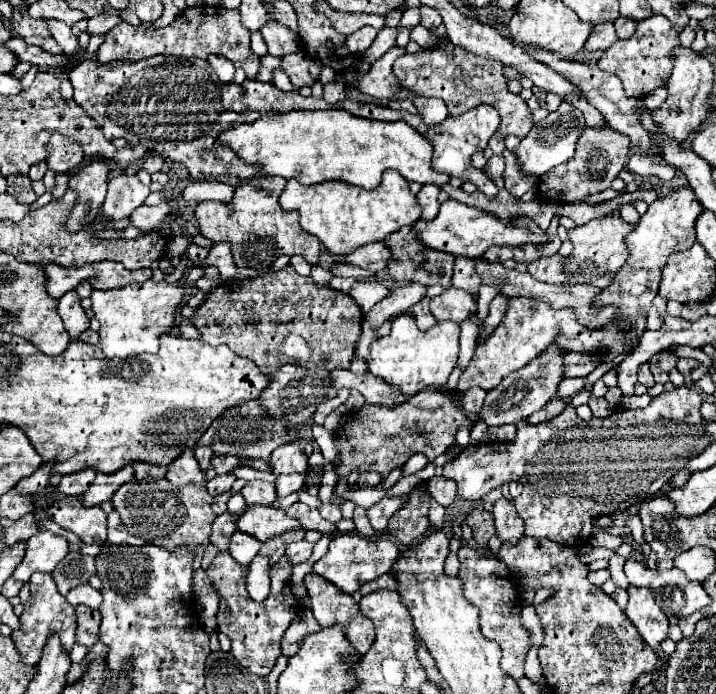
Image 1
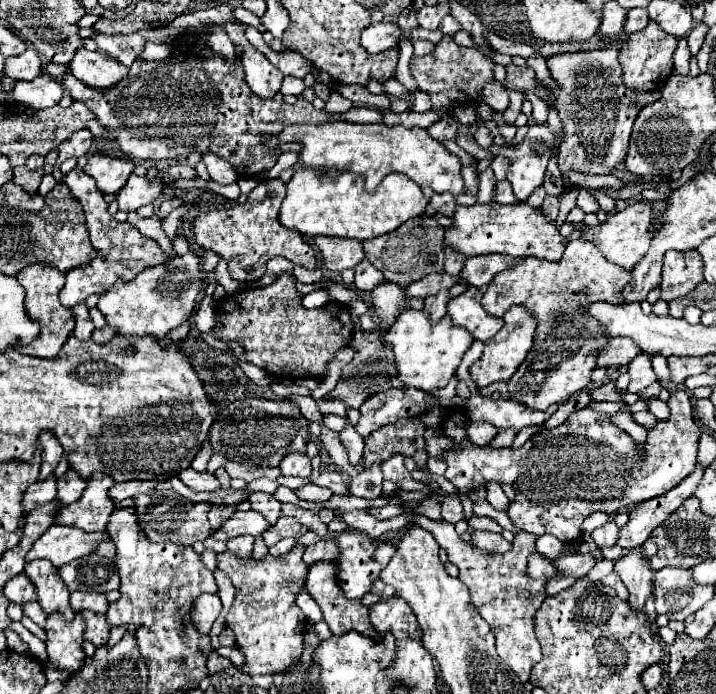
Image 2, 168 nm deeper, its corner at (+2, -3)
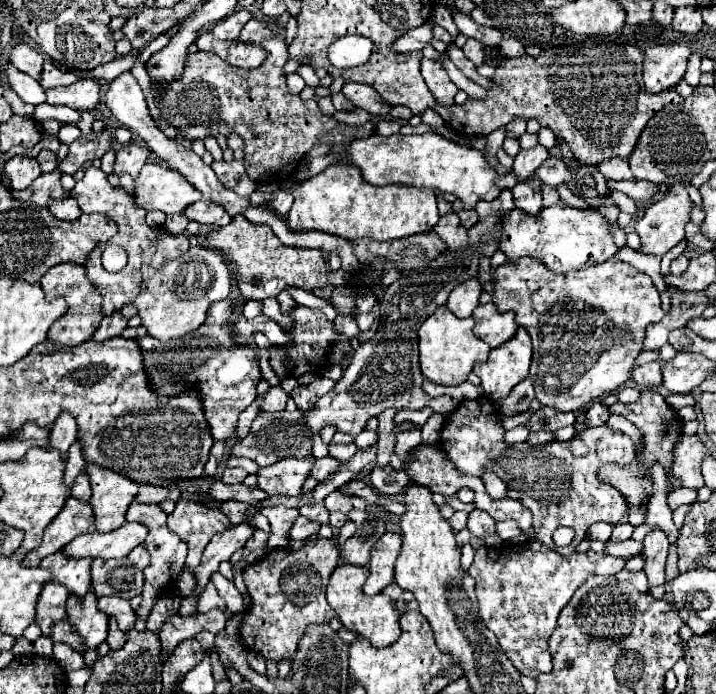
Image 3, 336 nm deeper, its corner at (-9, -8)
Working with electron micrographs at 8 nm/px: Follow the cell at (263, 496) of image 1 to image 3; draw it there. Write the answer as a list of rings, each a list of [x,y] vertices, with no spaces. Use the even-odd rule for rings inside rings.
[[[271,506],[271,508],[261,508],[261,514],[265,514],[271,522],[271,536],[267,548],[287,548],[289,540],[285,534],[291,530],[295,518],[299,516],[297,508],[285,508],[285,506]]]

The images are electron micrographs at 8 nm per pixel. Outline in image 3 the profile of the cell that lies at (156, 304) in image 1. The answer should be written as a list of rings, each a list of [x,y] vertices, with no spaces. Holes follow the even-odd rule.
[[[191,246],[183,256],[167,260],[159,270],[143,265],[141,273],[141,294],[133,304],[137,306],[149,336],[159,338],[161,342],[177,340],[191,330],[197,330],[205,322],[211,304],[231,294],[231,270],[227,268],[227,260],[217,250],[203,246]]]

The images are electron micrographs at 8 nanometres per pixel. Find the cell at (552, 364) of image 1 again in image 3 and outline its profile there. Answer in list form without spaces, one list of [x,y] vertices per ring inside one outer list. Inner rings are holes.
[[[529,256],[519,258],[517,262],[507,260],[495,270],[493,304],[499,312],[513,310],[517,314],[517,326],[523,326],[529,332],[533,342],[529,376],[535,382],[537,400],[543,406],[553,406],[561,412],[579,412],[593,400],[603,398],[625,384],[631,378],[635,358],[641,354],[645,328],[665,316],[659,304],[659,292],[651,278],[619,258],[567,274],[557,274],[543,266],[537,258]]]

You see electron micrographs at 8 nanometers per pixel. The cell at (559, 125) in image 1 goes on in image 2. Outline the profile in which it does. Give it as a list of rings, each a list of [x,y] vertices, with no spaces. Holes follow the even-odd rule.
[[[546,123],[530,125],[528,135],[522,143],[514,147],[498,147],[498,155],[504,155],[512,161],[508,169],[508,181],[516,193],[516,199],[524,203],[528,195],[544,183],[546,167],[560,147],[564,131],[556,135]]]

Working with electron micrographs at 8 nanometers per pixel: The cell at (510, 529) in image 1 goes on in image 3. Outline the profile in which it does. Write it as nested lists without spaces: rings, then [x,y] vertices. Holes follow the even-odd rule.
[[[485,470],[483,476],[481,476],[481,480],[483,480],[487,492],[489,492],[493,498],[503,498],[503,494],[507,492],[505,482],[503,482],[499,476],[495,476],[491,470]]]

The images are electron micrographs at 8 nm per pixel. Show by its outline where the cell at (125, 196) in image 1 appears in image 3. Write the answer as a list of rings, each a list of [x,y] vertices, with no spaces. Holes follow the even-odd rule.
[[[147,162],[139,178],[135,178],[135,200],[137,206],[143,206],[145,210],[161,210],[165,214],[183,212],[201,198],[203,194],[193,186],[187,186],[179,174],[155,162]]]

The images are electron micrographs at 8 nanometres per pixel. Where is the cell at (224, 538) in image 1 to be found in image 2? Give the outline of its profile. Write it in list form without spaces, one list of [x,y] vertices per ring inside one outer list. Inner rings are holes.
[[[230,505],[230,507],[217,507],[214,506],[208,513],[208,519],[210,525],[212,525],[212,531],[216,531],[216,529],[220,529],[220,525],[222,523],[226,523],[230,517],[232,517],[232,513],[234,513],[236,509]]]

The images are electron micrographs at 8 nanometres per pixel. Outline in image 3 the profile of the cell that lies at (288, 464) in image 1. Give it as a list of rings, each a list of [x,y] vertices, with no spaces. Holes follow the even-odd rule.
[[[325,456],[325,458],[321,458],[321,460],[315,462],[315,466],[313,466],[313,470],[311,470],[311,476],[313,476],[315,480],[323,482],[329,474],[337,472],[339,466],[341,466],[339,460],[335,460],[335,458],[331,458],[331,456]]]

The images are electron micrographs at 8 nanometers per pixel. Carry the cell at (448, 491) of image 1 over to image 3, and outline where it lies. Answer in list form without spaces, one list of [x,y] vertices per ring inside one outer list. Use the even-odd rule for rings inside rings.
[[[473,510],[469,514],[469,522],[467,522],[467,528],[471,530],[473,536],[489,536],[489,534],[495,534],[495,520],[489,516],[489,514],[483,514],[483,510]]]

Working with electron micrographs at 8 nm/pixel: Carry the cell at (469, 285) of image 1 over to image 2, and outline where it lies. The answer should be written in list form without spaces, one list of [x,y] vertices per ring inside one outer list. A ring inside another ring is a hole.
[[[446,249],[446,261],[444,261],[444,271],[448,275],[460,275],[464,269],[466,257],[460,257],[460,253],[452,253],[452,249]]]

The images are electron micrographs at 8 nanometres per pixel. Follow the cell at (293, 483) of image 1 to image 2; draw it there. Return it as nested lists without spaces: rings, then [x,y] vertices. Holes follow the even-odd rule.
[[[308,483],[308,485],[302,485],[300,489],[296,489],[296,495],[304,501],[326,501],[332,497],[332,491],[326,487],[318,487],[314,483]]]

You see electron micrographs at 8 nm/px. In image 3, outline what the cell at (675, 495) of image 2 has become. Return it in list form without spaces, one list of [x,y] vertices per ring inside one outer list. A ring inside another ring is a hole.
[[[625,540],[625,542],[607,542],[605,544],[605,554],[611,554],[611,556],[617,556],[617,558],[623,558],[623,560],[629,560],[633,558],[635,554],[639,554],[643,550],[643,544],[635,542],[635,540]]]

